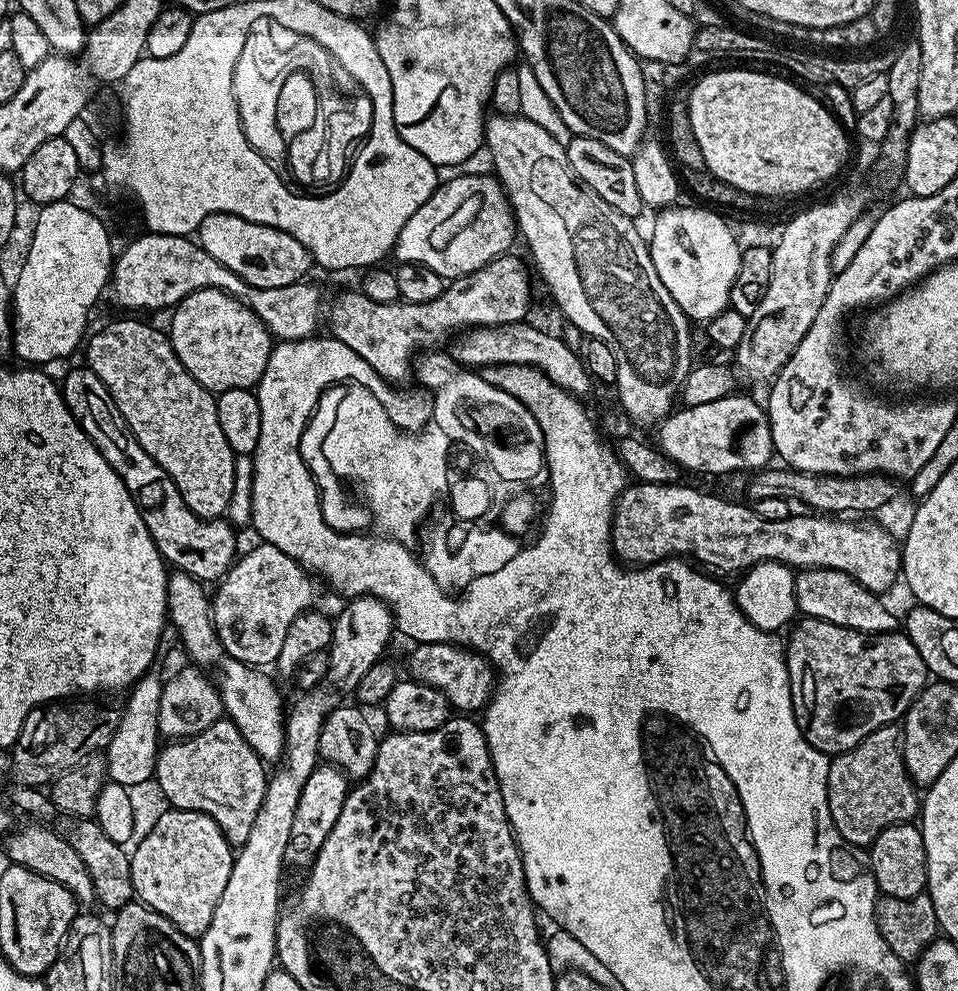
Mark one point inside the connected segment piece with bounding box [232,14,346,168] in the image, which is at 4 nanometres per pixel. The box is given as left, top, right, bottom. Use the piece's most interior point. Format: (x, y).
(262, 70)

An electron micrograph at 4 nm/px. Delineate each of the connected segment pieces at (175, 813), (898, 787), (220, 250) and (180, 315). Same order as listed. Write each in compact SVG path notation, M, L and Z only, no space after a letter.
M181 808L167 811L153 822L152 829L144 837L139 837L140 845L131 849L132 891L138 897L139 903L165 916L174 927L182 930L182 934L199 938L210 926L210 918L214 918L218 898L222 898L222 890L226 890L226 882L230 882L234 848L222 834L214 818Z
M896 724L874 730L858 746L837 752L829 759L828 805L838 834L846 842L861 846L871 846L878 834L890 826L917 819L922 796L904 765L902 732Z
M210 214L200 224L198 243L206 250L206 254L210 254L210 258L222 262L226 270L234 270L234 274L255 288L299 284L307 277L304 275L314 268L312 256L306 246L298 242L298 238L277 228L238 218L238 214Z
M217 288L194 290L172 308L173 324L167 330L174 354L193 378L213 394L235 388L255 389L268 369L274 337L267 326L238 298Z

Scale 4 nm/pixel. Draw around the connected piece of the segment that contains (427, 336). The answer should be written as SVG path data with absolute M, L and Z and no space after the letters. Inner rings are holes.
M512 255L495 256L486 266L455 277L442 295L425 304L387 304L374 302L361 290L344 292L333 302L329 312L327 309L326 324L332 327L331 335L335 339L350 346L350 350L354 350L354 354L367 362L382 379L387 382L404 380L413 375L413 357L421 350L440 346L448 335L451 337L469 328L519 324L527 317L524 315L532 300L528 293L528 272L523 262Z

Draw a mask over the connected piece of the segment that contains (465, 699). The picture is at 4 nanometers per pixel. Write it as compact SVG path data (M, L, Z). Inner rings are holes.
M416 644L413 649L408 656L407 675L420 684L439 688L457 713L479 713L492 699L494 669L485 656L470 648L459 648L456 644Z

